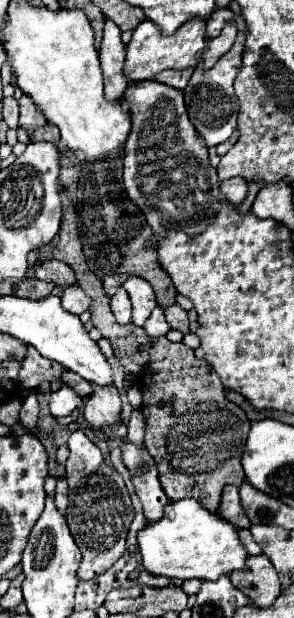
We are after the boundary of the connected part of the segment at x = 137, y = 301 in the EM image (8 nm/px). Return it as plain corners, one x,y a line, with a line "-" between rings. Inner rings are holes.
133,275
123,283
123,289
129,293
129,299
133,303
133,325
141,327
157,307
153,287
145,279

